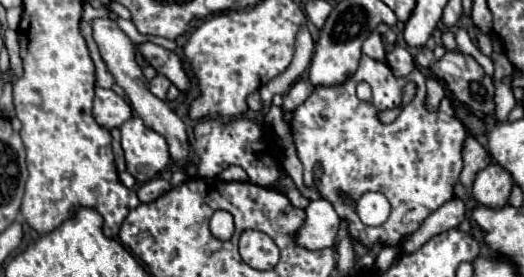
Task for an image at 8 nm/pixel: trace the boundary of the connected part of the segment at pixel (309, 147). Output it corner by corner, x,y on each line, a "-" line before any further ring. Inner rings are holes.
362,56
356,74
344,84
334,88
314,88
310,98
294,110
290,130
296,154
304,166
304,184
308,188
314,186
314,168
320,164
322,178
316,186
320,198
328,200
334,208
340,208
342,220
358,224
358,242
364,246
400,246
402,240
414,234
432,212
452,200
454,184
462,172
462,144
466,128
456,118
450,96
446,96
436,110
430,112
426,108
426,82
418,66
402,78
394,76
386,62
-
364,80
368,80
372,88
370,102
362,102
356,96
356,86
-
410,80
418,86
416,98
392,124
380,122
378,114
400,104
402,86
-
338,190
344,190
352,200
358,200
368,190
384,192
392,204
390,218
376,228
364,226
356,216
354,206
346,206
342,202

